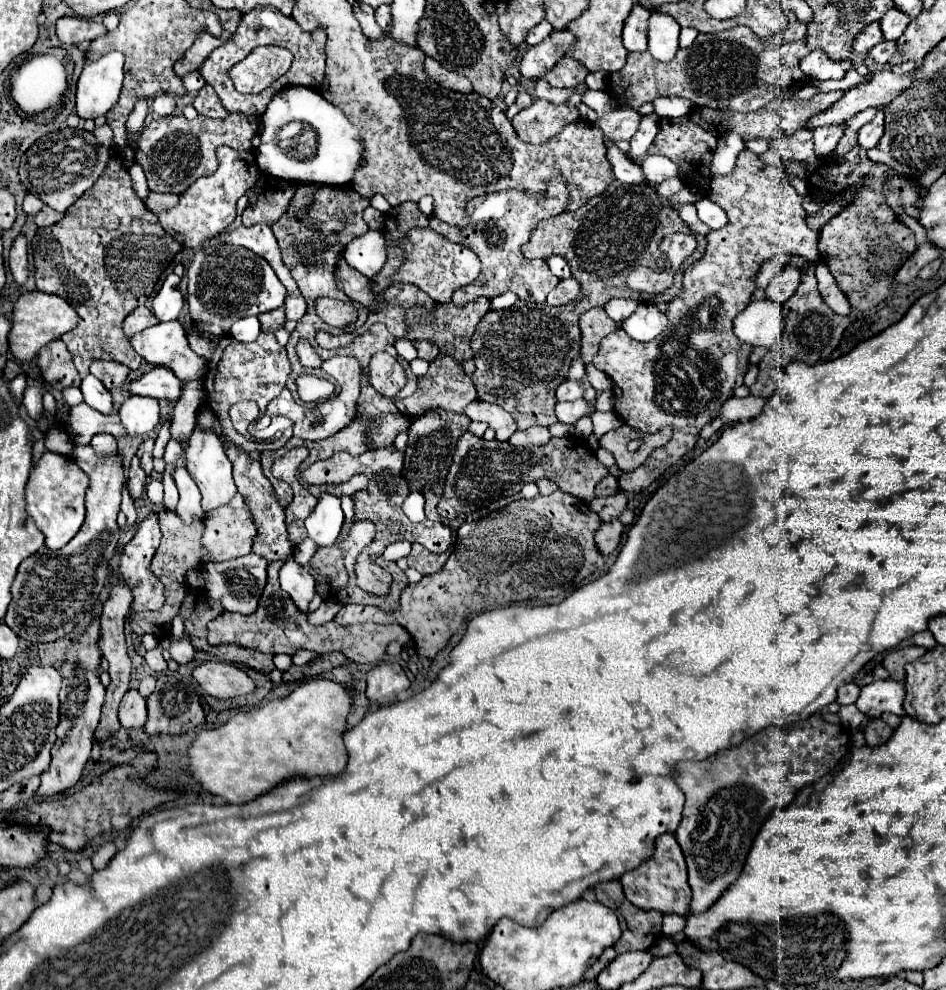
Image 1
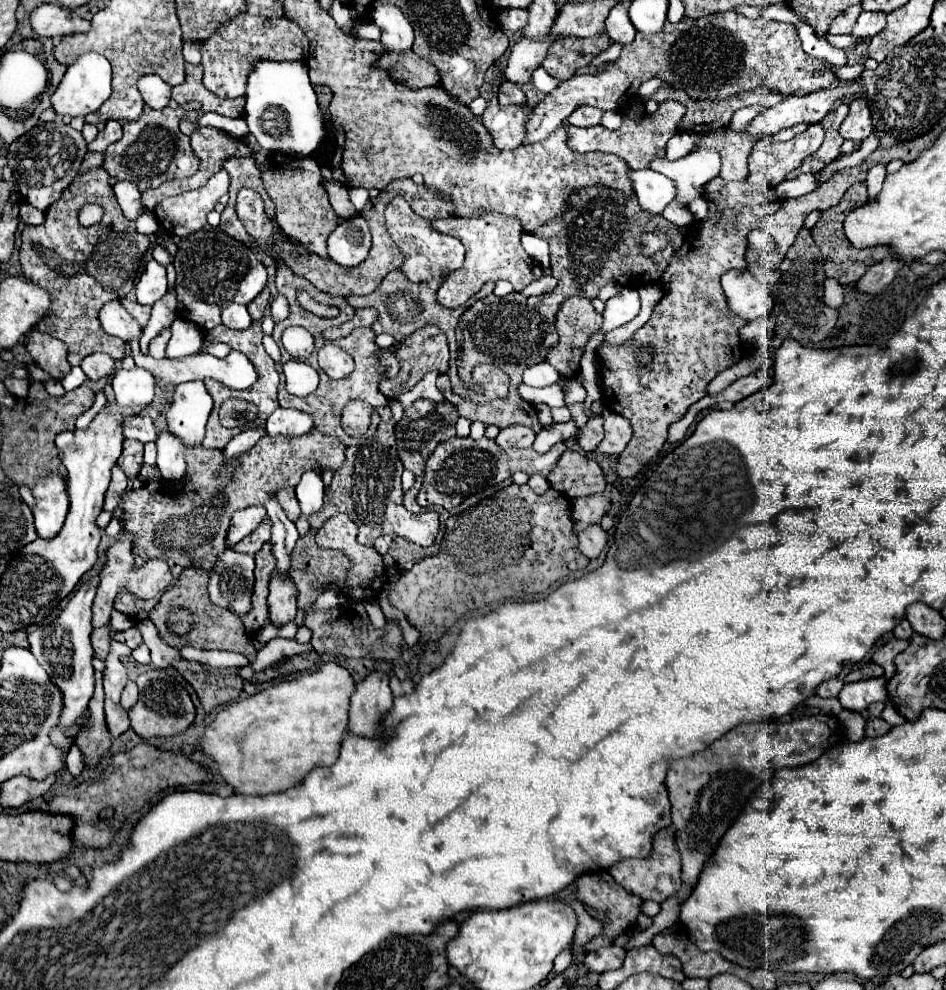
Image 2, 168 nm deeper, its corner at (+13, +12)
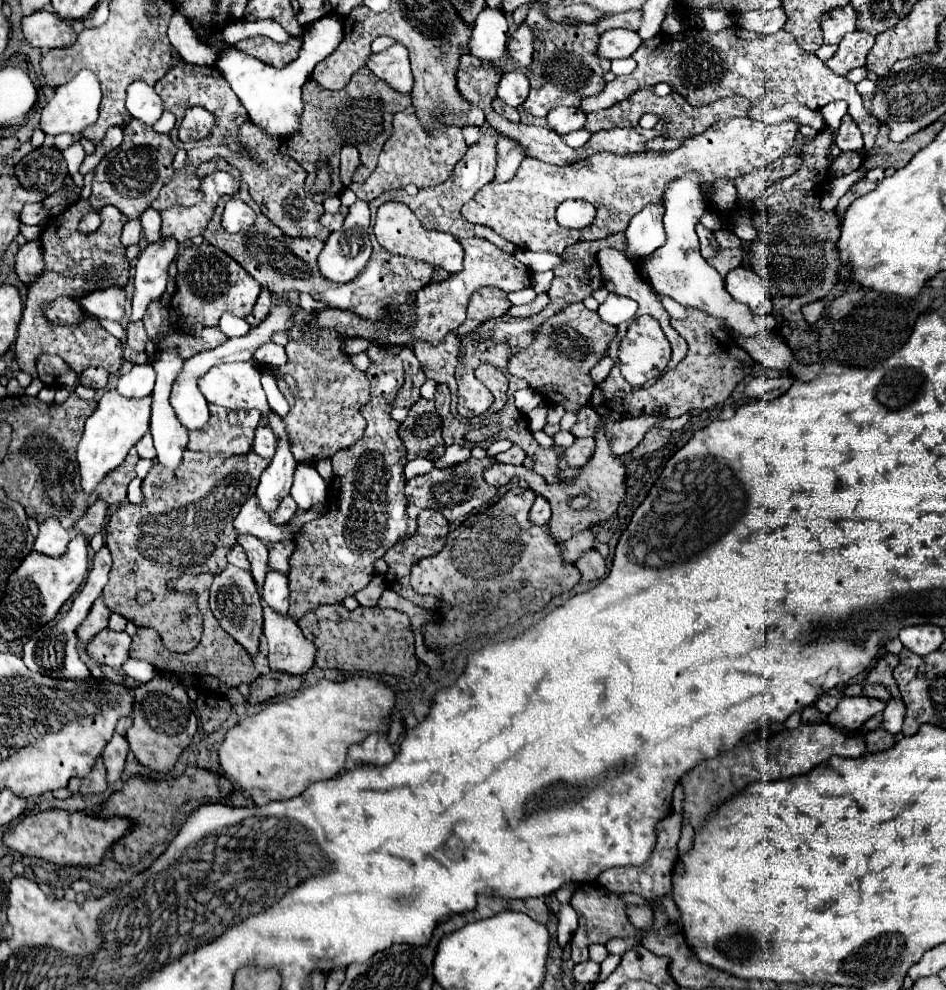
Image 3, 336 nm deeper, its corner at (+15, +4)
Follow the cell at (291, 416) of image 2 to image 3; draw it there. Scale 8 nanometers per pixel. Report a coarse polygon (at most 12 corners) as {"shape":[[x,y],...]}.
{"shape":[[257,427],[253,451],[265,459],[275,455],[279,437],[269,427]]}

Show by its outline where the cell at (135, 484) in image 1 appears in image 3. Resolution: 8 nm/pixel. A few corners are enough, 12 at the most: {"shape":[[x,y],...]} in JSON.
{"shape":[[97,499],[75,523],[87,537],[103,531],[109,505]]}

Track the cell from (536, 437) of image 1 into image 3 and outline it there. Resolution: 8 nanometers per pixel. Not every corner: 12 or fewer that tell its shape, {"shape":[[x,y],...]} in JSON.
{"shape":[[517,445],[495,455],[499,463],[521,465],[525,451]]}

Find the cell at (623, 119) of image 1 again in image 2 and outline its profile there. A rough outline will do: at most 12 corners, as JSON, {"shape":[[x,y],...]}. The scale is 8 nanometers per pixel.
{"shape":[[579,107],[567,117],[575,127],[599,125],[603,111]]}

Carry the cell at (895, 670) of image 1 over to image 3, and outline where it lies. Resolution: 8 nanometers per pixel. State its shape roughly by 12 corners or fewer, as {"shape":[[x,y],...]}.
{"shape":[[887,653],[871,669],[871,681],[899,695],[893,669],[899,657]]}

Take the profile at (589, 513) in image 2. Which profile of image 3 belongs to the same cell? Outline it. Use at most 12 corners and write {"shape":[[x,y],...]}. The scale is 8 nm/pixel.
{"shape":[[591,527],[561,543],[563,557],[575,563],[585,549],[593,547]]}

